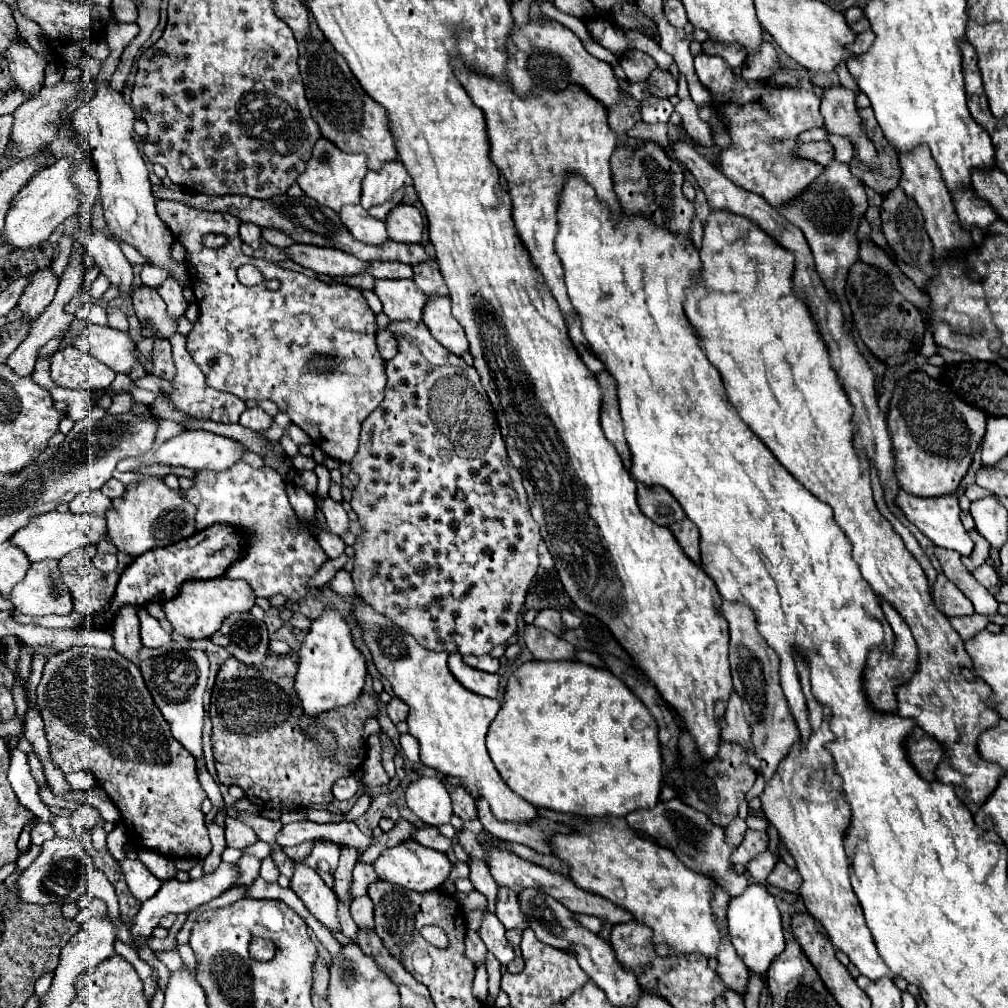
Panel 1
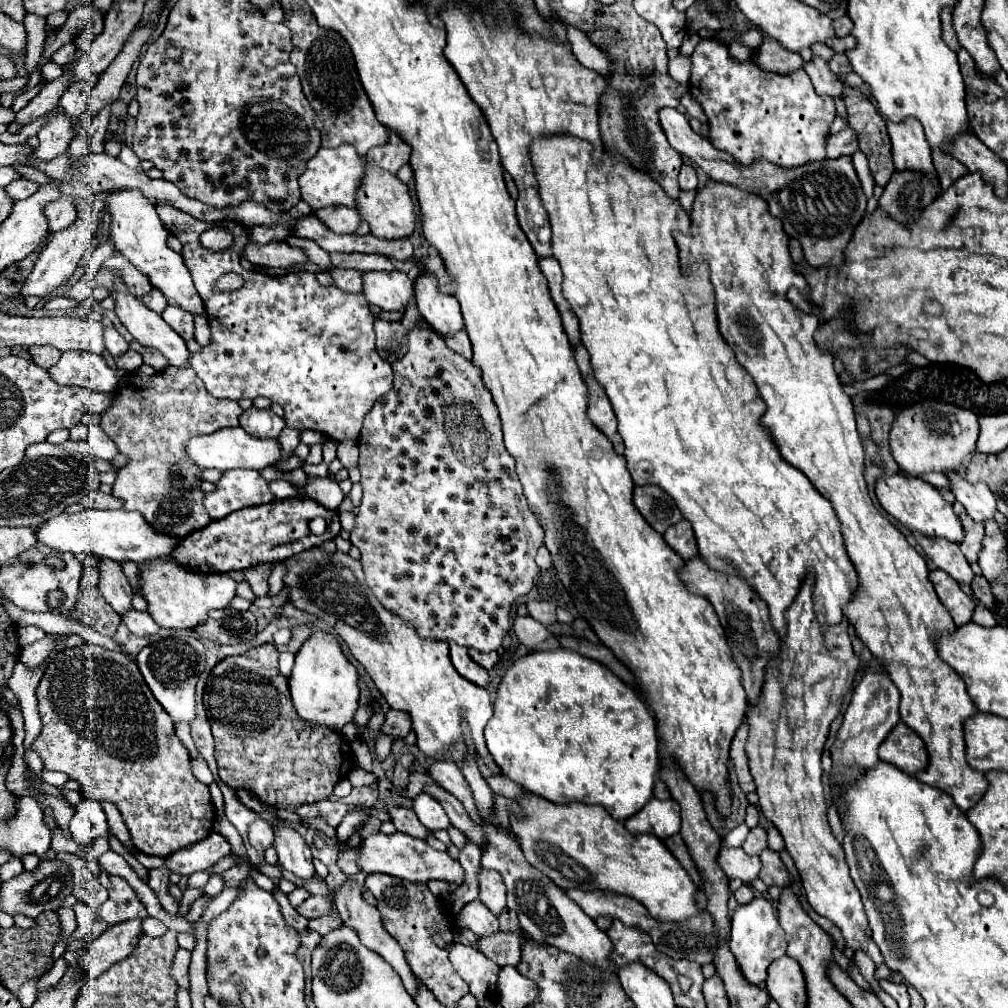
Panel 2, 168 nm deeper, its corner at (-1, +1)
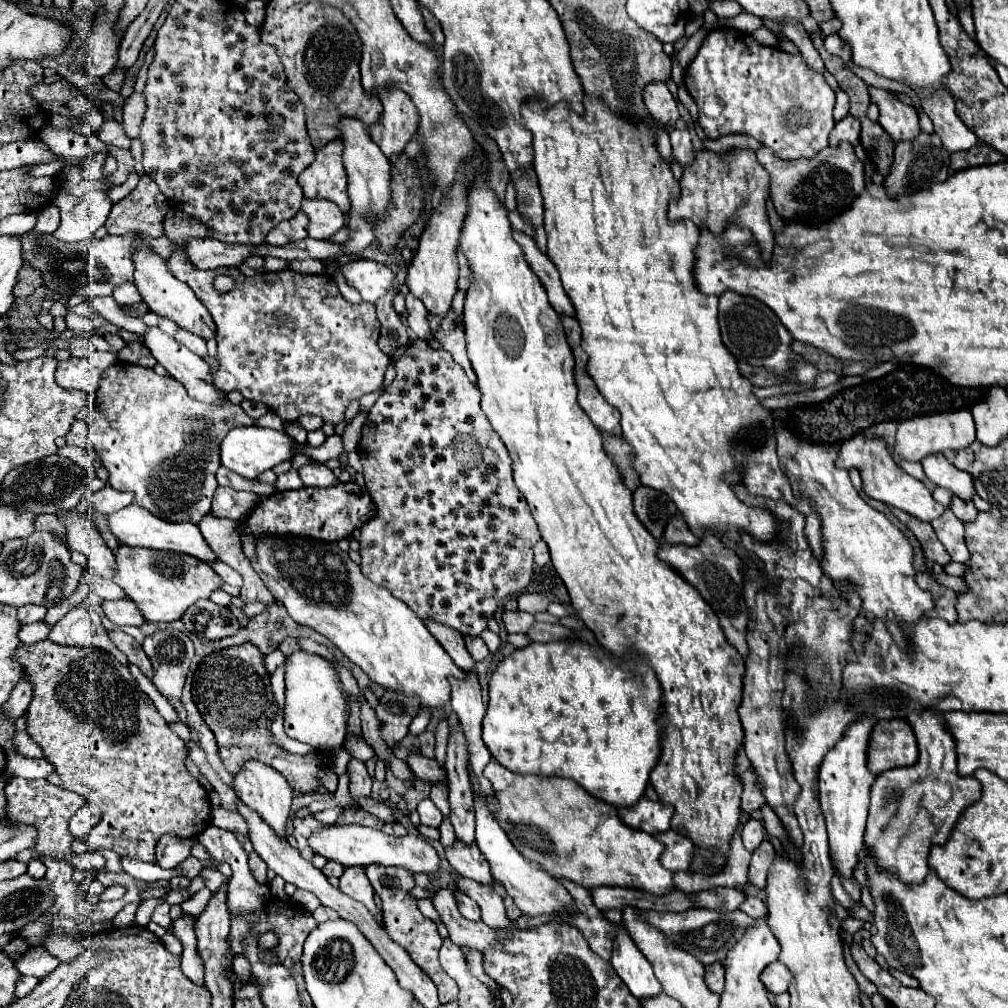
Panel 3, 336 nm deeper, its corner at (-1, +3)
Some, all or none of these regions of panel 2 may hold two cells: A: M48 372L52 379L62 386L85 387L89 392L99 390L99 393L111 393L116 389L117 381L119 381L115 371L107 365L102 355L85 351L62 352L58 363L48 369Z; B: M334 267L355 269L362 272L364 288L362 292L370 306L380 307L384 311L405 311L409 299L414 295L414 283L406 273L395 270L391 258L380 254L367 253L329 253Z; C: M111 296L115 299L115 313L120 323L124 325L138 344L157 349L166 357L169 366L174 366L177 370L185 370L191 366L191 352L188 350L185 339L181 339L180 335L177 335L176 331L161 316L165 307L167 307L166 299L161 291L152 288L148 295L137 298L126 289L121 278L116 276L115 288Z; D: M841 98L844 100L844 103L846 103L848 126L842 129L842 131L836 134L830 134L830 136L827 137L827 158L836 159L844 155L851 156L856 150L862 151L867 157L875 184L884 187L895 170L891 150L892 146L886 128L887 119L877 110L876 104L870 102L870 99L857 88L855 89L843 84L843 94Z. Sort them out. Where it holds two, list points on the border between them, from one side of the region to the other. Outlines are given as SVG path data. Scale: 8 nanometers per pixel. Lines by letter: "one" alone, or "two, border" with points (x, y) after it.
A: one
B: two, border (395, 270), (366, 270), (362, 272)
C: two, border (139, 298), (142, 303), (160, 314)
D: two, border (848, 126), (857, 137), (859, 149)

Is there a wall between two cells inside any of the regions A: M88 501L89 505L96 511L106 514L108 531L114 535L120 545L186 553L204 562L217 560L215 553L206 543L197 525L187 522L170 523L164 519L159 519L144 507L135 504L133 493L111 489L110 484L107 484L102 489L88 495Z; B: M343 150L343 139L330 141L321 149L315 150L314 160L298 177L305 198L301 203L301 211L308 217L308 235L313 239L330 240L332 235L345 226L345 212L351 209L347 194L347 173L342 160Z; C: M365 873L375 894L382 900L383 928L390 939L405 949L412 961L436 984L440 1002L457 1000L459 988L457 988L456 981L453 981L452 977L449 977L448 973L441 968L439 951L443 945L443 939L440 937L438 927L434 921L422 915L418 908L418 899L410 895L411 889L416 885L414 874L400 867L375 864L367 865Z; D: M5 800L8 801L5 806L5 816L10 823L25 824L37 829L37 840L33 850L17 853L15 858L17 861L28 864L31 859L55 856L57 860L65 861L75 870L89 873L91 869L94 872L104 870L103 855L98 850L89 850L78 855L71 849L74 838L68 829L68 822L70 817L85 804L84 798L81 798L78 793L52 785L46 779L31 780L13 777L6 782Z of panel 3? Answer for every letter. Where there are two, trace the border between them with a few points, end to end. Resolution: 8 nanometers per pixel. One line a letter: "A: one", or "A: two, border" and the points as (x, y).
A: two, border (133, 502), (119, 509), (106, 514)
B: two, border (305, 198), (325, 198), (331, 200), (344, 212)
C: one
D: one

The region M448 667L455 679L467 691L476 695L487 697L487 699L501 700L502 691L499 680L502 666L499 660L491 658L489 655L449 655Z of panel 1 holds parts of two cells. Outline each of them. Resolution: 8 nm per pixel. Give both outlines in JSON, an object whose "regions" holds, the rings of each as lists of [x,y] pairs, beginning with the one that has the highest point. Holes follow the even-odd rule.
{"regions":[[[[449,655],[448,667],[451,674],[467,688],[467,691],[487,699],[501,700],[502,691],[499,689],[502,683],[502,679],[499,680],[501,674],[490,674],[470,668],[463,662],[461,655]]],[[[466,655],[462,656],[462,660],[468,667],[475,668],[475,670],[480,670],[485,673],[496,674],[502,670],[499,660],[491,658],[489,655]]]]}

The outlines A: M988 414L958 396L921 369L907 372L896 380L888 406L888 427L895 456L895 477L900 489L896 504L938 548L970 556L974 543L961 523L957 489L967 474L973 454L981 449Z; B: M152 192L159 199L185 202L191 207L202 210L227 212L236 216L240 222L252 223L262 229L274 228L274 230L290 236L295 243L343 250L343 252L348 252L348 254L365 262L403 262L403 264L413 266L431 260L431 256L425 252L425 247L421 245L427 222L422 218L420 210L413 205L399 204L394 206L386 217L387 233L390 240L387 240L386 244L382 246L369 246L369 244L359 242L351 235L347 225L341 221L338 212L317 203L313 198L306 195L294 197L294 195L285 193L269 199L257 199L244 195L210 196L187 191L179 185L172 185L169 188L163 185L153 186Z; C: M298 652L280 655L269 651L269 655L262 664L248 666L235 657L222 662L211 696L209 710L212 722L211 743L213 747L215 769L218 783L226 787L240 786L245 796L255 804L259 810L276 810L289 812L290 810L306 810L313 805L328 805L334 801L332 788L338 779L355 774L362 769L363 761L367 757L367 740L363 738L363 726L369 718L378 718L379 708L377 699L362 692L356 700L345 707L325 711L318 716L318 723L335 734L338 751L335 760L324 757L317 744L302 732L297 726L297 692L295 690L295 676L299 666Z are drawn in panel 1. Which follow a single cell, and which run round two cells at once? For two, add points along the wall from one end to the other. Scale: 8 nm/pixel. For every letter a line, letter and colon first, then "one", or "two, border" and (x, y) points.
A: two, border (900, 489), (924, 498), (955, 495)
B: two, border (390, 240), (405, 242), (420, 244)
C: one

